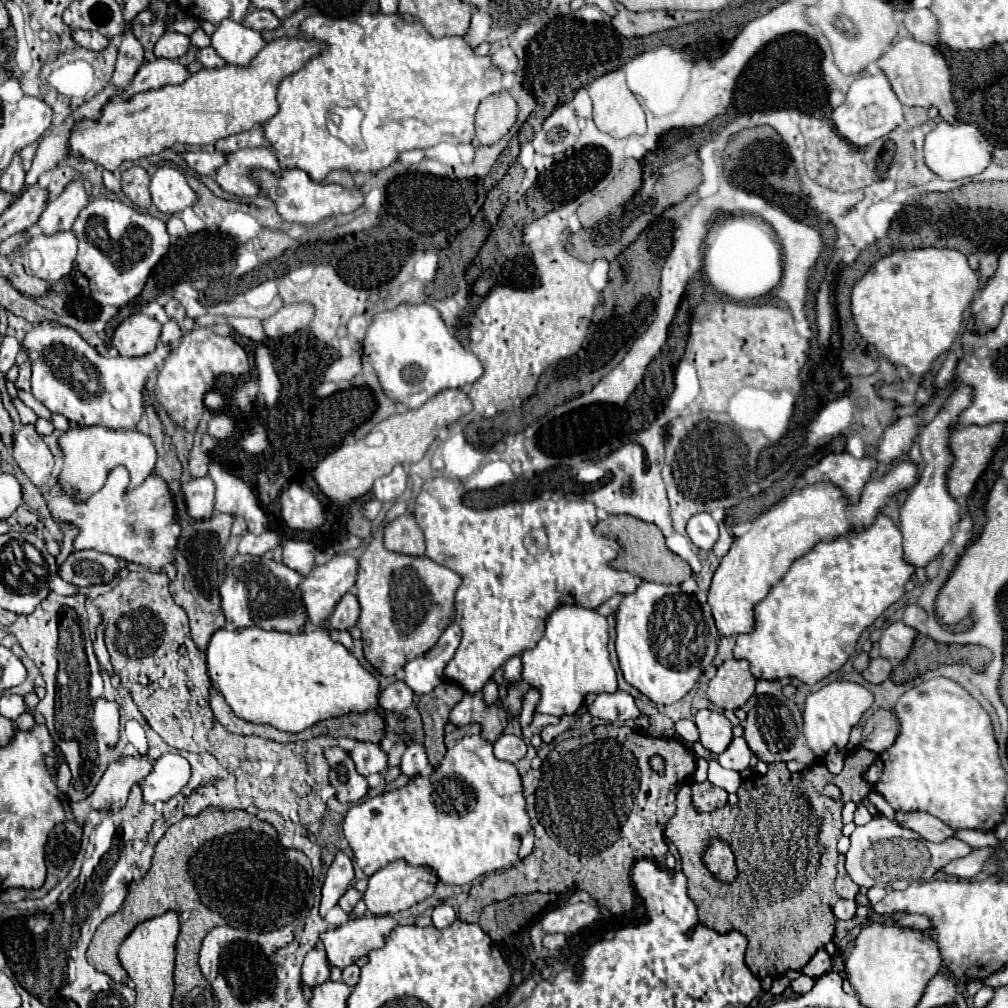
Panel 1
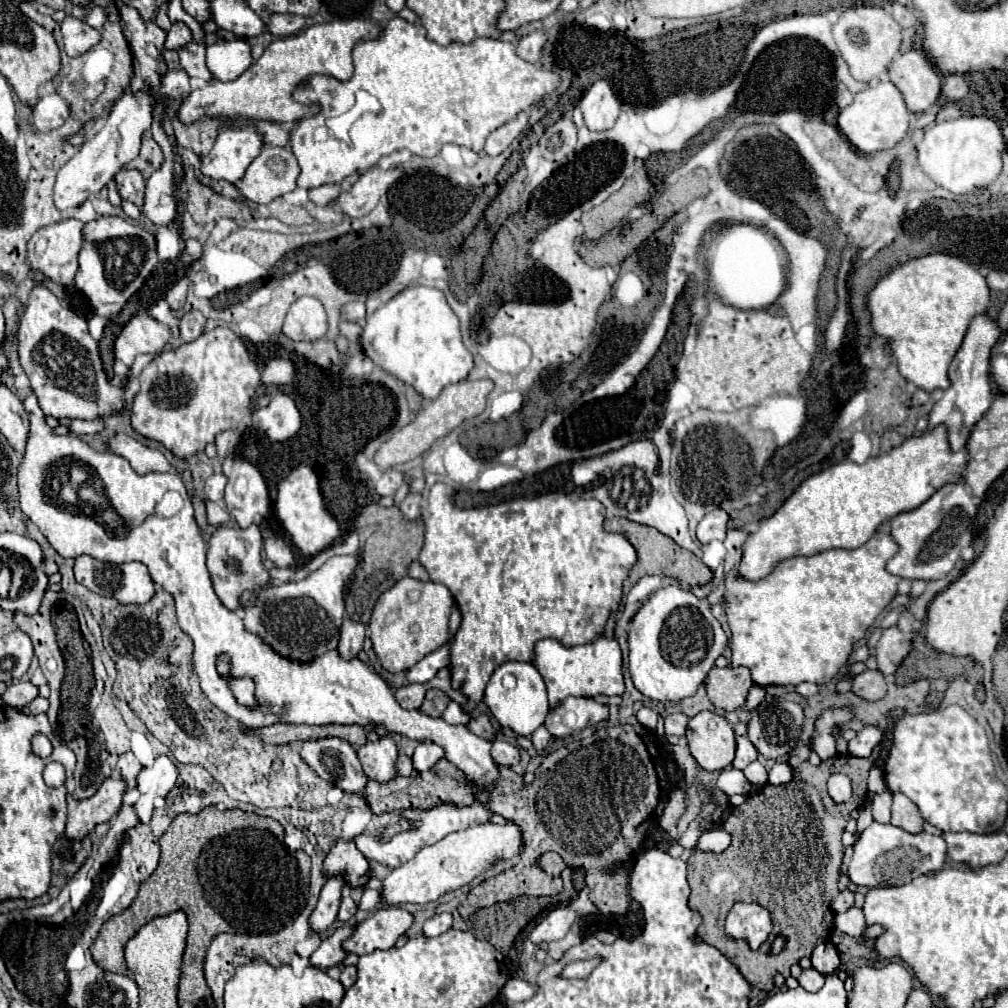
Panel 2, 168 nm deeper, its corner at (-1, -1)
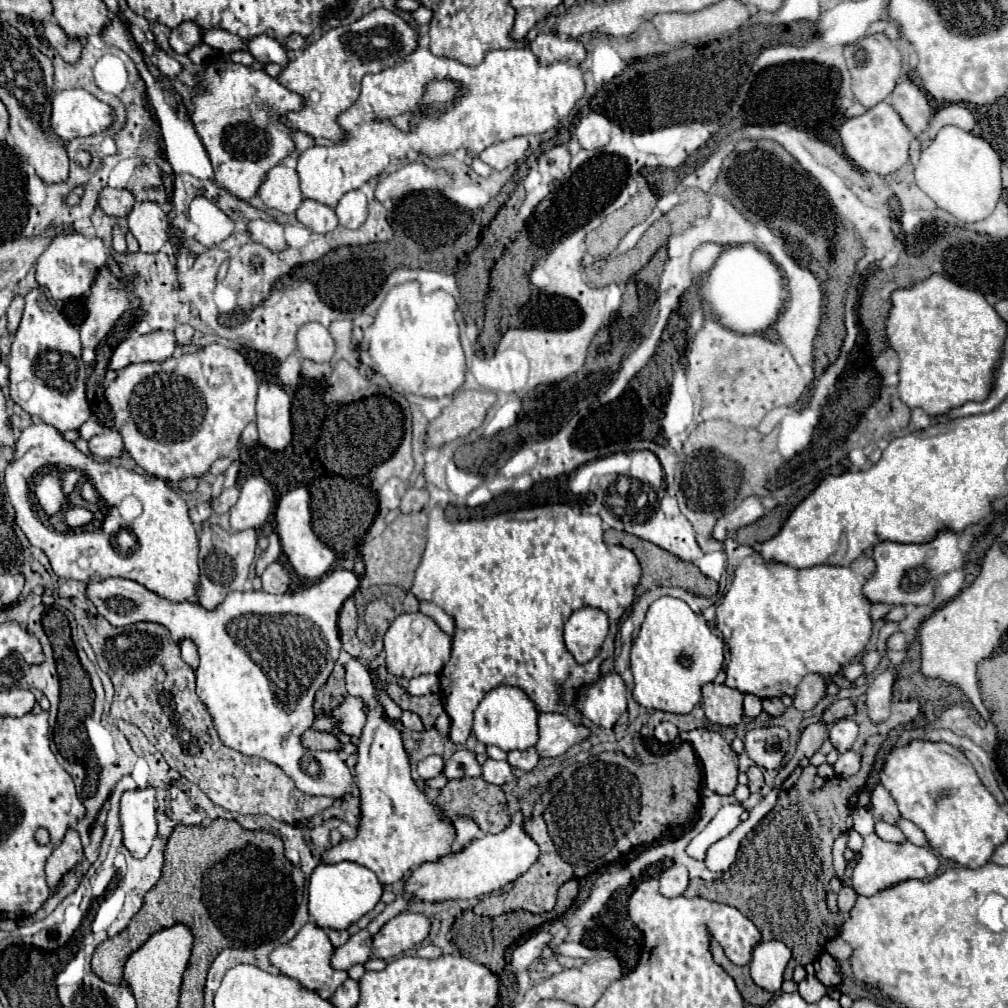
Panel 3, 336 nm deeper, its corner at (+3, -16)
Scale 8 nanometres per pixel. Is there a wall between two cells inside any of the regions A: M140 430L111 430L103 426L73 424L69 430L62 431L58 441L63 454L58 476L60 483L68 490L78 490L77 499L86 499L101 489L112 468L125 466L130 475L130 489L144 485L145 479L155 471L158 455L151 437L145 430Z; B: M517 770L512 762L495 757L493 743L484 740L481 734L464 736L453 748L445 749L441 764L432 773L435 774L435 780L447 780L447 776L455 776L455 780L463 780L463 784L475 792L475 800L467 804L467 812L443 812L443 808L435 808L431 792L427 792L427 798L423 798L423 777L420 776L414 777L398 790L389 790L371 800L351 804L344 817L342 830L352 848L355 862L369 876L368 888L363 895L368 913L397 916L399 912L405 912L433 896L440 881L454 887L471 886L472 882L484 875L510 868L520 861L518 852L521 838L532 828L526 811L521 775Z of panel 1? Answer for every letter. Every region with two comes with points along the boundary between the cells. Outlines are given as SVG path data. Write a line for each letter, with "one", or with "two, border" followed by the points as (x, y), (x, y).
A: one
B: two, border (369, 877), (394, 859), (403, 858), (415, 865), (428, 865), (440, 880)

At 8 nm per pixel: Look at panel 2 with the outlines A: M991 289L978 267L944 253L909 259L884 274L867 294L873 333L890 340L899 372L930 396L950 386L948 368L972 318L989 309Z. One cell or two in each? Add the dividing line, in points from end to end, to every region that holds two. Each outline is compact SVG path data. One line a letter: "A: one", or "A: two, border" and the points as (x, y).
A: one

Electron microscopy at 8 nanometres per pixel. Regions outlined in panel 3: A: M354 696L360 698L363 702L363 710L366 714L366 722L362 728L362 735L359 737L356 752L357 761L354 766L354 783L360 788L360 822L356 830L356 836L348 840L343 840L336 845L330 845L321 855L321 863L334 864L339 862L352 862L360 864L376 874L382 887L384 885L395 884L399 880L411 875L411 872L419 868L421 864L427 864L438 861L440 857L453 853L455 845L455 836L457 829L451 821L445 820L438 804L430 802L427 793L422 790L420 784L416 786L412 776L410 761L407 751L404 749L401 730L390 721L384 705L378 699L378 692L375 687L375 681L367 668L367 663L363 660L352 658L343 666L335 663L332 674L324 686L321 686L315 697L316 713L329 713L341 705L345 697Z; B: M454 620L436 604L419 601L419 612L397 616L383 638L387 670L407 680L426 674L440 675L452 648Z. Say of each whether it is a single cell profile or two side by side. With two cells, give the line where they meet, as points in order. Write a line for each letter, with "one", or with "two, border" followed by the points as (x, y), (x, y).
A: two, border (345, 666), (344, 683), (349, 695)
B: two, border (419, 612), (421, 611), (427, 615), (450, 637)

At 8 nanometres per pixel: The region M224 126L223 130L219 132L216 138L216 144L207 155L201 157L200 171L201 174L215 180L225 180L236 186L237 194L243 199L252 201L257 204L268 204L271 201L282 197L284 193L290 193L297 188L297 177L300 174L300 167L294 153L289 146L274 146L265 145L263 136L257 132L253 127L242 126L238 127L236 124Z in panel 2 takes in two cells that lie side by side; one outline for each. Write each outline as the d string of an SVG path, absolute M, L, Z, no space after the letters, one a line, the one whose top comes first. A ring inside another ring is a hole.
M236 124L229 126L230 129L228 129L228 126L224 126L223 130L219 132L218 138L216 138L213 149L207 155L201 157L200 171L202 175L210 179L225 180L234 184L244 176L244 172L265 144L263 136L253 127L242 126L239 128Z
M265 145L260 153L250 163L244 176L236 181L237 194L243 199L257 204L268 204L271 201L282 197L284 193L290 193L297 188L297 177L300 174L300 167L294 153L289 146Z

